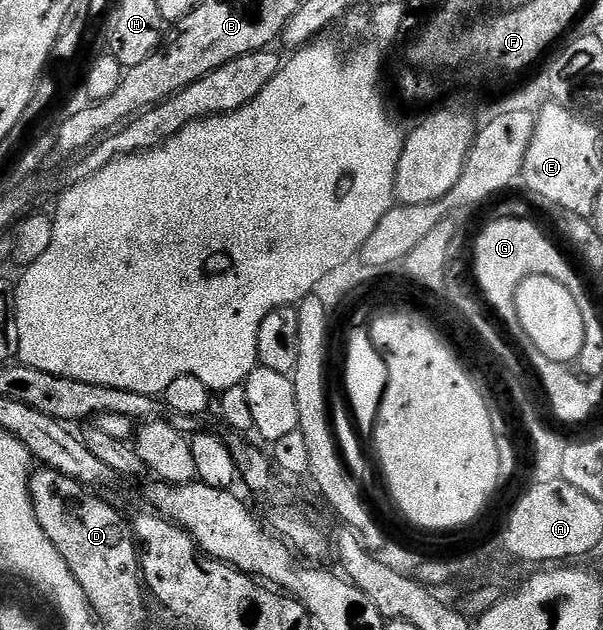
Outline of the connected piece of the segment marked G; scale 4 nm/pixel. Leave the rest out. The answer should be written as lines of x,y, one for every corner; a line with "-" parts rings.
508,218
506,222
497,224
494,221
485,223
483,231
478,233
479,244
479,278
483,281
487,295
494,304
503,304
503,300
515,300
517,286
530,276
544,276
551,272
551,278
559,276
559,282
576,280
580,273
565,257
559,253
556,241
539,236
535,228
529,224
519,224

